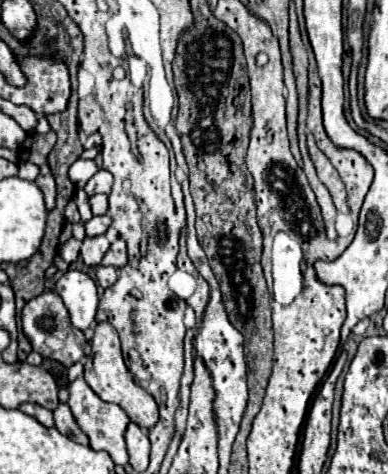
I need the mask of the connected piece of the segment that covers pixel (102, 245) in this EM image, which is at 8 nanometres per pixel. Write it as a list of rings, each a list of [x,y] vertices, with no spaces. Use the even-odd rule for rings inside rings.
[[[97,236],[97,238],[85,238],[83,246],[81,246],[81,258],[85,262],[85,266],[99,266],[103,256],[109,250],[109,240],[105,236]]]

